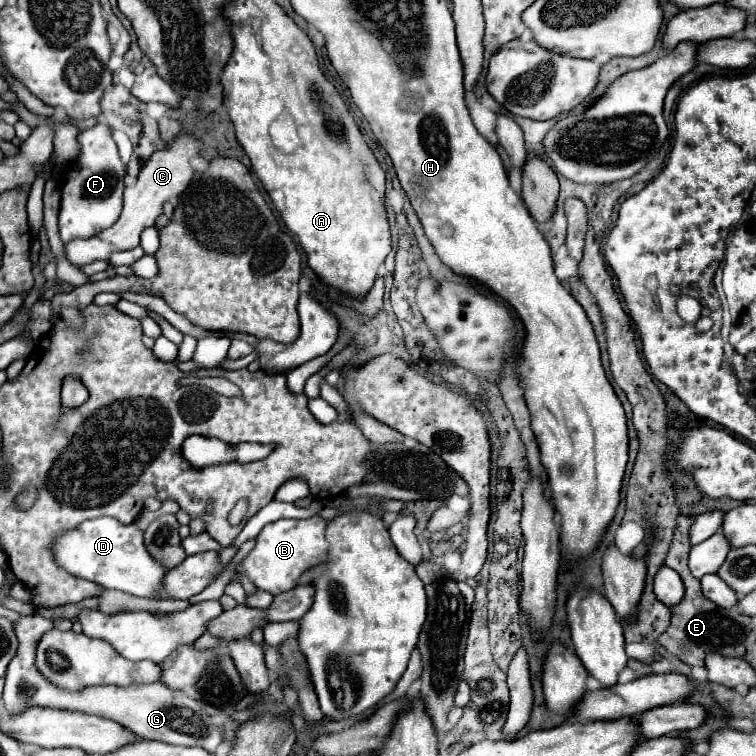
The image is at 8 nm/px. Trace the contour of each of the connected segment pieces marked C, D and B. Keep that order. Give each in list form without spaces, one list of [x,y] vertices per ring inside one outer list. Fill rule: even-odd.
[[[177,134],[173,142],[169,142],[163,150],[157,150],[153,152],[153,156],[141,166],[139,170],[139,176],[137,176],[137,184],[135,186],[129,186],[125,188],[125,204],[123,204],[123,212],[119,216],[119,220],[95,234],[93,238],[87,238],[87,240],[71,240],[67,242],[63,248],[65,248],[65,258],[77,266],[77,268],[83,268],[95,260],[105,260],[109,262],[109,256],[113,252],[121,252],[121,250],[131,250],[135,246],[139,246],[139,236],[145,228],[153,226],[155,220],[163,214],[163,204],[173,200],[173,198],[179,198],[181,192],[185,192],[185,188],[189,186],[189,180],[193,180],[195,176],[195,170],[191,166],[191,158],[195,156],[201,156],[203,152],[203,144],[191,136],[191,134]]]
[[[95,518],[85,520],[75,530],[65,532],[53,544],[55,560],[73,576],[91,580],[103,588],[123,590],[139,598],[161,600],[161,580],[167,568],[149,556],[143,544],[143,532],[135,524],[119,524],[115,518]]]
[[[313,516],[307,520],[277,520],[267,524],[259,536],[255,548],[235,566],[237,578],[245,574],[257,590],[269,592],[273,596],[289,592],[297,586],[299,576],[321,564],[321,560],[327,556],[327,524],[329,520],[321,516]]]

